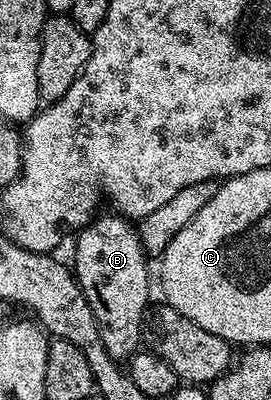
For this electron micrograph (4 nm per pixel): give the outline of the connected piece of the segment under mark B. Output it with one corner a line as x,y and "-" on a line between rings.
99,214
77,232
72,270
92,309
104,349
112,358
126,361
139,350
138,342
144,339
144,320
151,306
150,267
137,226
125,215
109,214

